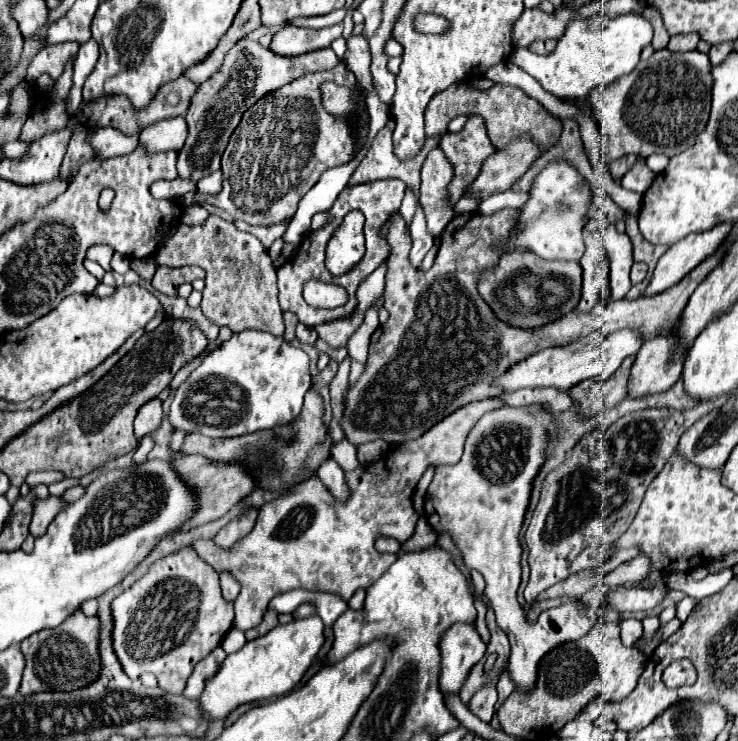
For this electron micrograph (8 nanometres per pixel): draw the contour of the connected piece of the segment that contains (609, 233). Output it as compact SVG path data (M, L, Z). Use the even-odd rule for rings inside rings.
M614 226L604 230L604 248L610 260L610 300L620 300L630 290L630 268L632 258L632 240L628 234L618 234Z

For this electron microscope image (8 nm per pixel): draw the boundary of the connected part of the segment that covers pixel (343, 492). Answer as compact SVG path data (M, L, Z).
M332 458L322 462L322 466L318 468L318 478L322 480L322 484L328 488L328 492L338 502L346 502L350 498L350 488L346 484L344 472L342 472L342 468Z

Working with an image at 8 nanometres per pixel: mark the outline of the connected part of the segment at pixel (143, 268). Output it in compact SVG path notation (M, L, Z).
M152 256L142 258L142 260L138 260L138 258L130 260L130 268L132 268L134 272L138 272L140 277L146 280L152 279L156 266L157 264L154 262L154 258L152 258Z

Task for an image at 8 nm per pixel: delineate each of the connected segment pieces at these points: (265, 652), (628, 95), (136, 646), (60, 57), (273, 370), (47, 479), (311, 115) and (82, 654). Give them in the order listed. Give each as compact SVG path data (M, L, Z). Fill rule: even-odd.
M308 616L290 624L278 624L272 632L246 642L244 648L226 656L218 672L206 680L204 692L198 698L200 712L206 720L226 720L232 710L256 700L288 694L316 660L324 642L324 624L320 616Z
M668 48L656 50L648 60L640 60L630 74L606 88L594 88L588 100L592 116L608 136L606 160L612 162L624 154L676 156L688 150L708 122L710 92L708 56L698 50L670 52Z
M190 546L156 560L148 568L148 572L118 598L114 598L110 606L114 620L112 648L118 662L122 664L122 670L132 680L136 680L142 672L152 672L158 678L160 688L168 694L180 694L184 690L186 680L194 670L194 664L206 658L212 648L224 640L234 620L232 602L224 600L218 574L204 560L200 560Z
M62 42L46 46L28 66L28 74L32 78L38 78L42 72L48 72L54 80L58 80L64 72L64 66L78 54L80 44L78 42Z
M242 330L234 332L220 348L212 350L202 364L190 374L190 378L176 390L170 406L170 422L176 430L200 432L212 438L232 438L268 426L288 424L288 418L296 418L302 410L304 394L312 388L312 376L308 370L308 354L286 342L282 336L272 336L264 330Z
M32 472L32 476L28 476L26 482L28 482L30 486L36 486L36 484L46 484L46 486L50 486L50 484L60 482L60 480L64 480L64 478L66 478L66 476L64 476L62 472Z
M338 64L332 70L304 74L294 82L262 96L248 112L244 112L242 122L230 136L228 148L222 156L222 174L224 174L224 188L216 196L196 196L196 202L210 202L218 208L224 208L236 220L244 220L252 226L270 226L292 220L298 208L298 200L318 182L322 172L342 166L352 160L356 152L356 140L352 136L350 126L344 120L330 116L320 104L320 82L332 80L336 84L352 86L354 74L346 68L346 64Z
M80 610L70 614L58 628L40 630L22 644L22 654L26 658L26 668L22 674L20 692L70 692L72 688L82 688L84 684L96 680L100 670L100 656L96 652L96 636L100 622L98 618L88 618Z

